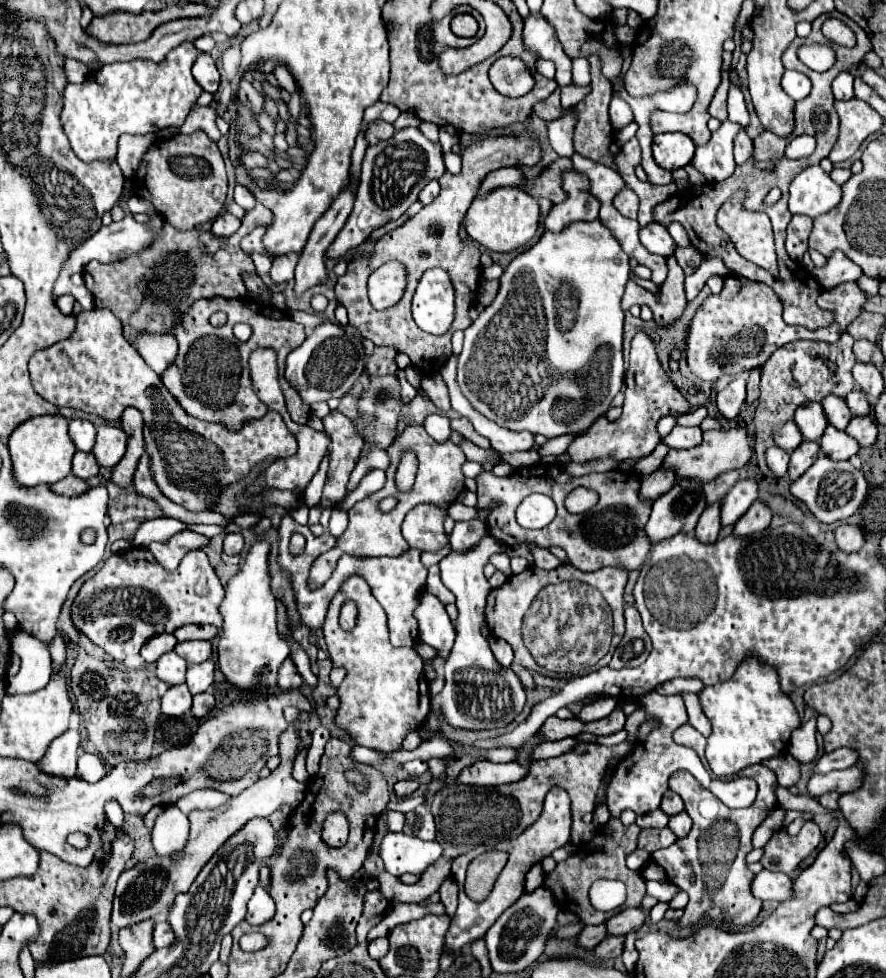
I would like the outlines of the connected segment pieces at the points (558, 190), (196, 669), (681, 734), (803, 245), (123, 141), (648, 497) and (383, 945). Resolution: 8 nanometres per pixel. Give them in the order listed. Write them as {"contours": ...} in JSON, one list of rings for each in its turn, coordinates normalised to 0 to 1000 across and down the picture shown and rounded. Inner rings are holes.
{"contours":[[[[632,161],[628,167],[616,171],[605,183],[596,183],[589,189],[589,193],[596,199],[603,199],[603,203],[616,201],[623,208],[634,208],[641,201],[641,197],[634,191],[634,179],[637,179],[637,175],[646,175],[646,173],[648,173],[646,165],[639,161]]],[[[230,676],[223,680],[214,680],[212,688],[210,688],[210,700],[214,704],[217,711],[223,711],[233,704],[237,704],[242,694],[242,676]]],[[[770,741],[767,745],[761,747],[761,760],[772,762],[772,764],[781,764],[786,770],[795,770],[797,764],[797,754],[790,752],[781,741]]],[[[896,220],[889,230],[887,257],[896,267],[905,267],[905,261],[912,257],[912,240],[916,236],[916,224],[907,220]]],[[[176,136],[172,138],[138,138],[135,140],[135,150],[133,150],[133,163],[131,167],[135,169],[140,181],[147,185],[153,179],[153,173],[167,154],[167,150],[176,144]]],[[[740,480],[736,486],[729,486],[722,496],[722,510],[725,512],[740,512],[745,506],[761,498],[761,484]]],[[[427,958],[422,962],[415,964],[415,972],[420,981],[431,981],[438,974],[438,960],[436,958]]]]}

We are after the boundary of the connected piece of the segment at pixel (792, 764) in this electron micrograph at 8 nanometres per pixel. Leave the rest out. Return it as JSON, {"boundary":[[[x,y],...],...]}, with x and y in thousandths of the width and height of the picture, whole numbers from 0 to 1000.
{"boundary":[[[883,768],[876,774],[860,778],[860,782],[865,782],[867,786],[871,786],[876,790],[878,801],[883,805],[894,805],[903,794],[903,782],[889,768]]]}

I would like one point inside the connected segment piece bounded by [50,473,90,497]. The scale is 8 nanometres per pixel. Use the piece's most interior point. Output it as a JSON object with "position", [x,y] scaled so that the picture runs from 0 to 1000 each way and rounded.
{"position":[79,496]}

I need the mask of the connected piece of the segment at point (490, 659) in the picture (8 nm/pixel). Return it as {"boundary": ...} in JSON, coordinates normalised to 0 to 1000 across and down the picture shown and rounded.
{"boundary":[[[546,547],[537,559],[530,559],[524,565],[508,563],[494,578],[499,596],[515,608],[517,633],[515,633],[515,655],[501,678],[503,700],[499,709],[488,713],[488,723],[494,723],[503,739],[517,745],[560,745],[576,741],[594,721],[594,707],[587,698],[587,692],[571,682],[564,682],[553,666],[551,655],[542,647],[542,639],[546,635],[546,619],[551,604],[555,602],[551,592],[546,590],[546,578],[551,576],[555,565],[571,563],[569,555],[555,551],[555,547]]]}

